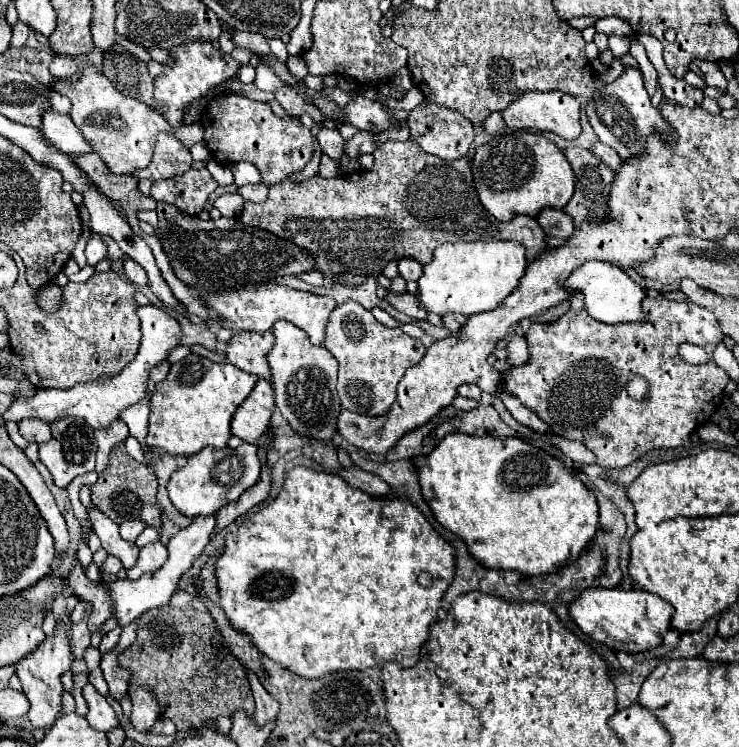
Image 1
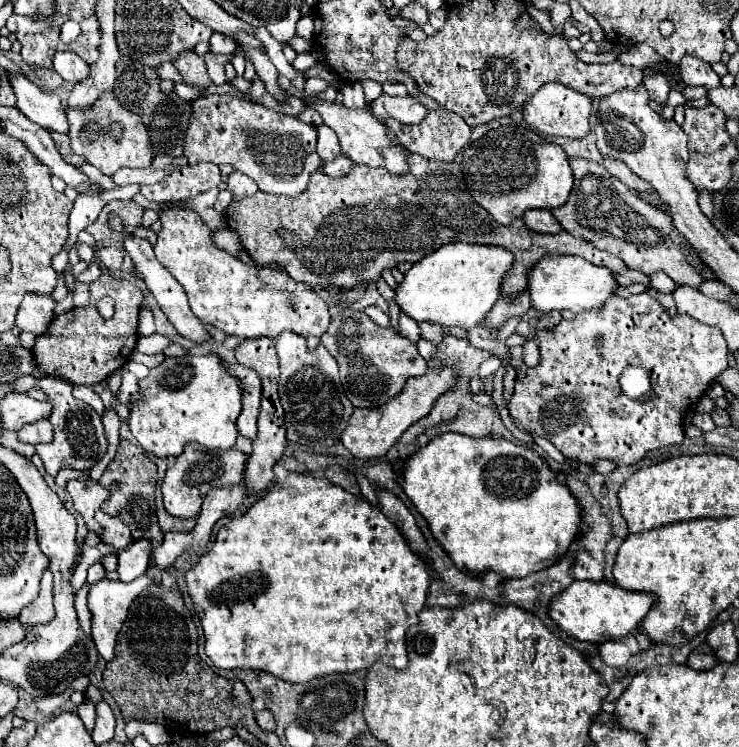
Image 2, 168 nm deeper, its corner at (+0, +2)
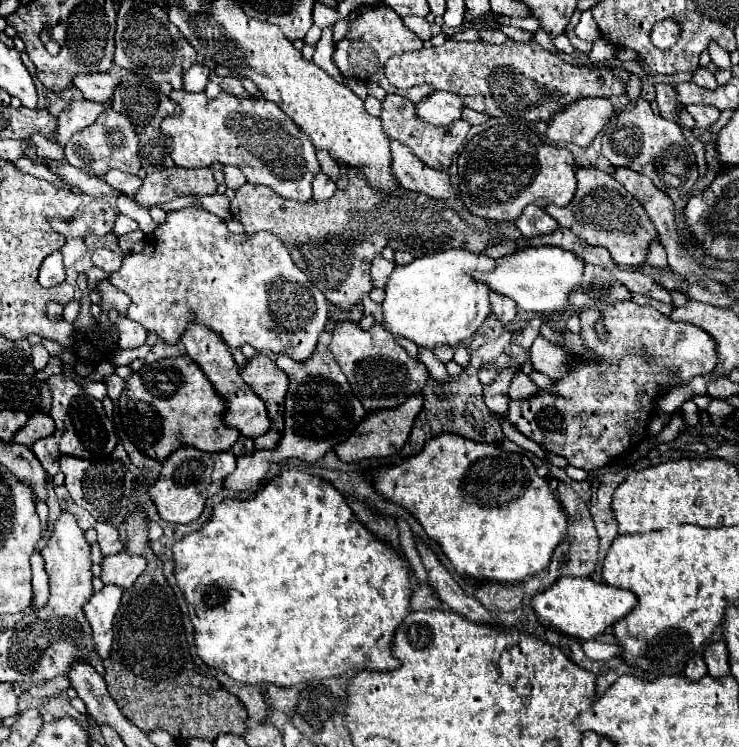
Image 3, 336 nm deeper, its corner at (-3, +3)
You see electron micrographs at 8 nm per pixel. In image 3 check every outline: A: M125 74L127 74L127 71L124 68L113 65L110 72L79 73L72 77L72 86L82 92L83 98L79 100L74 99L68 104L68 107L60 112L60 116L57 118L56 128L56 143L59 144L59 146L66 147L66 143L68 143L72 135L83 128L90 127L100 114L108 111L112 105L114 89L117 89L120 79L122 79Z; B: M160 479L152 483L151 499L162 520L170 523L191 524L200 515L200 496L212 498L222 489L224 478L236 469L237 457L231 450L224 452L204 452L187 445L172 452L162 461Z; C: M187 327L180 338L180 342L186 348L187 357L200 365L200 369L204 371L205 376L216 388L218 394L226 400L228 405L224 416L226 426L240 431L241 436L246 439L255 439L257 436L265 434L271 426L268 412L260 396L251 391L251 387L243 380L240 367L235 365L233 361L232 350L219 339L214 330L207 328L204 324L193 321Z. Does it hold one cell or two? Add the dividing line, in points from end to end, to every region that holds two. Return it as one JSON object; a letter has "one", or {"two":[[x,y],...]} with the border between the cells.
{"A":{"two":[[83,98],[95,101],[112,99]]},"B":"one","C":"one"}

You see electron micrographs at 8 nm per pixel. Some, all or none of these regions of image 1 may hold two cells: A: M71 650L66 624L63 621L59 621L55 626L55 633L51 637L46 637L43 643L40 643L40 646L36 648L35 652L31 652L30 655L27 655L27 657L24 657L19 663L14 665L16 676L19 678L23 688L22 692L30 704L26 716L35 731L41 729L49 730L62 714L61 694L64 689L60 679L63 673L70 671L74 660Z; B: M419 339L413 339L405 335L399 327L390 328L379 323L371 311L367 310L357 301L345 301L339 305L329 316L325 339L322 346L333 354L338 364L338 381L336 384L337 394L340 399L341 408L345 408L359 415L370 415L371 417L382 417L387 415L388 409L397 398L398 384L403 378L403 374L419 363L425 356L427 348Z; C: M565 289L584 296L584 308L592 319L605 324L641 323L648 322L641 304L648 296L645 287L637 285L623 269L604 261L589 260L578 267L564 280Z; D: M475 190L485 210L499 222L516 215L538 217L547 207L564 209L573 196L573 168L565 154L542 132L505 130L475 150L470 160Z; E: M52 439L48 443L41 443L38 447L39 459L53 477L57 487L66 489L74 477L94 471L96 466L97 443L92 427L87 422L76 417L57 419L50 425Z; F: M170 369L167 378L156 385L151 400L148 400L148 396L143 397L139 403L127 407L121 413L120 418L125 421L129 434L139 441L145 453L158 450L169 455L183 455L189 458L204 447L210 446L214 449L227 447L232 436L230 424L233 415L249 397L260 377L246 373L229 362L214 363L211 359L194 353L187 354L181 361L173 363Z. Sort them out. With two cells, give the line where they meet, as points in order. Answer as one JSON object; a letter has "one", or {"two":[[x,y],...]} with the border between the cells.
{"A":"one","B":"one","C":"one","D":"one","E":"one","F":{"two":[[150,400],[145,442],[154,449]]}}

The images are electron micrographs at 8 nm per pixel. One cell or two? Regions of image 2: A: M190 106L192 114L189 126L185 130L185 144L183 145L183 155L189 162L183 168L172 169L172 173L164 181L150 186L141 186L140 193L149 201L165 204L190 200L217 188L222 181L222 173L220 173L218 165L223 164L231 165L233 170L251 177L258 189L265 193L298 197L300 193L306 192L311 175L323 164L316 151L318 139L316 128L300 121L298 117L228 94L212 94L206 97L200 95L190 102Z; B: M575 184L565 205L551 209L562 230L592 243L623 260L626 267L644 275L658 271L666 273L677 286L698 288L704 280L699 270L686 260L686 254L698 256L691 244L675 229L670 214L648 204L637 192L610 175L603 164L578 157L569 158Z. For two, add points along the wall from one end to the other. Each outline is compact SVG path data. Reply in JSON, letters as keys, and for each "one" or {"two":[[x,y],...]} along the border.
{"A":{"two":[[187,164],[210,161],[217,165]]},"B":"one"}

